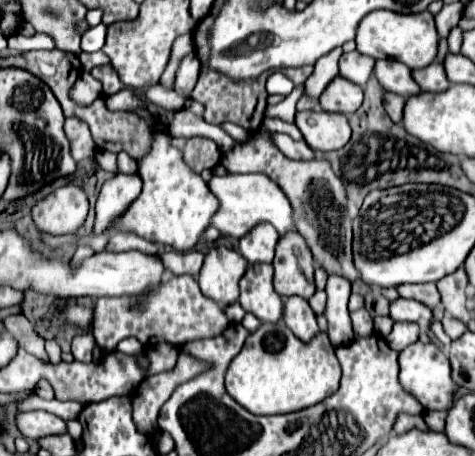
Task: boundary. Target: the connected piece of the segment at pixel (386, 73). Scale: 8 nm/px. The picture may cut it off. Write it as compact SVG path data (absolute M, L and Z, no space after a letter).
M392 58L376 60L374 64L374 76L382 84L384 90L396 92L400 96L414 96L420 92L418 84L414 82L410 70L402 62L394 62Z

